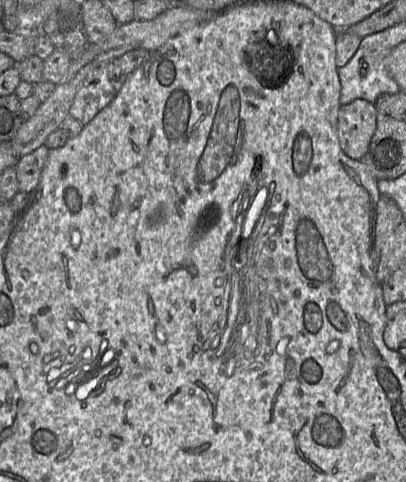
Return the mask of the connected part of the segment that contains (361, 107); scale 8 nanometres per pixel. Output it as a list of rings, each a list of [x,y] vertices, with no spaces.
[[[355,99],[342,105],[338,113],[337,135],[341,149],[350,158],[362,160],[376,131],[375,104]]]

